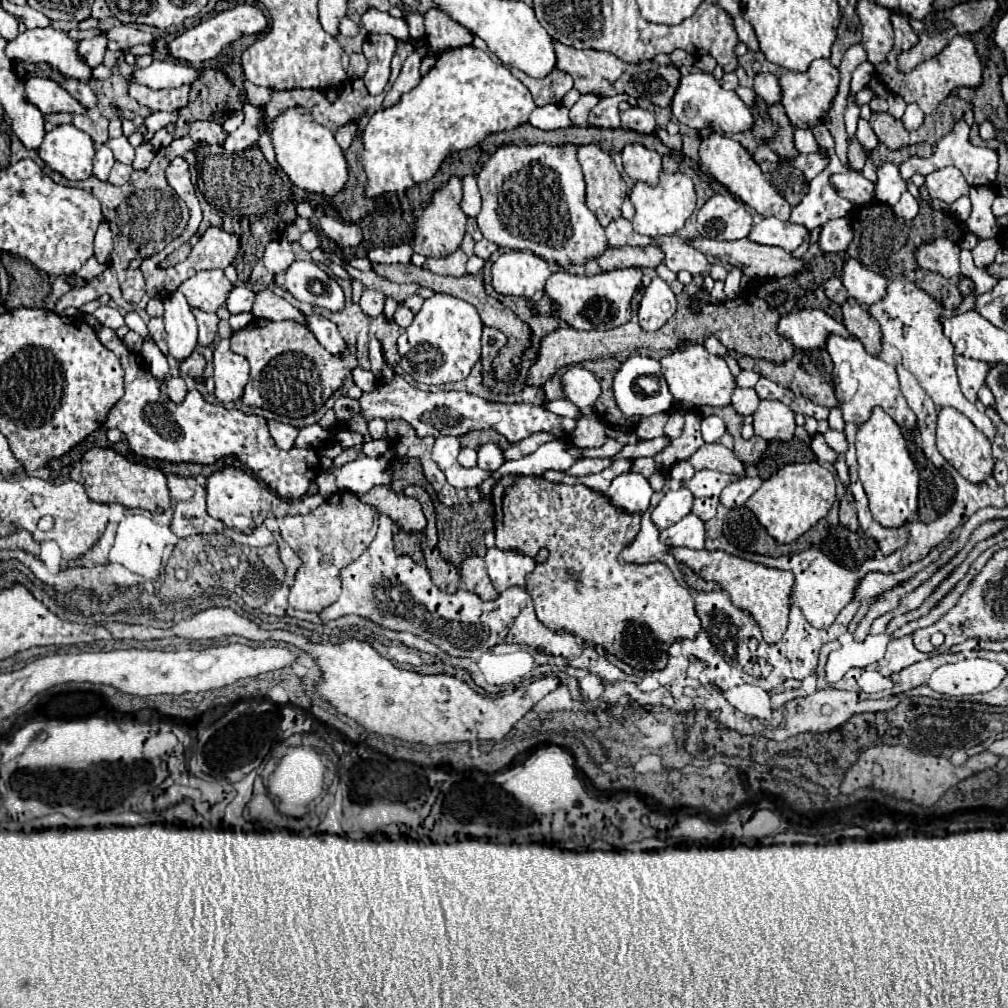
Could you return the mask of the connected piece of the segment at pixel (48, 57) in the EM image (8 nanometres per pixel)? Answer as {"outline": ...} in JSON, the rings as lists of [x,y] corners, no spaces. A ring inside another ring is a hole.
{"outline":[[[36,27],[36,29],[26,29],[22,33],[18,33],[16,39],[8,41],[6,43],[6,57],[8,59],[20,59],[20,61],[26,61],[26,63],[48,63],[52,69],[68,75],[68,77],[74,77],[74,79],[80,79],[80,81],[90,81],[92,79],[92,69],[88,65],[84,65],[84,61],[80,61],[78,57],[78,45],[74,39],[70,39],[64,31],[58,31],[58,29],[52,29],[52,27]]]}

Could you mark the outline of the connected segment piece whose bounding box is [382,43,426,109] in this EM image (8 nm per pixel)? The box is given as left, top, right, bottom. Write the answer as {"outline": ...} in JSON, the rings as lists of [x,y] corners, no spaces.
{"outline":[[[416,43],[416,45],[414,45],[414,53],[404,61],[402,71],[400,71],[398,79],[394,81],[392,89],[386,93],[382,109],[392,107],[394,103],[398,103],[398,99],[400,99],[400,95],[402,95],[402,93],[410,91],[419,83],[418,80],[421,78],[420,61],[422,61],[422,57],[424,57],[424,55],[426,55],[426,49],[424,49],[424,47],[420,47],[420,45]]]}

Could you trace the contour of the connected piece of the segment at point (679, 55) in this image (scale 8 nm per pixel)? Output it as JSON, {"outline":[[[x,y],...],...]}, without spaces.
{"outline":[[[674,49],[670,53],[670,61],[676,65],[676,67],[690,67],[694,63],[694,57],[682,49]]]}

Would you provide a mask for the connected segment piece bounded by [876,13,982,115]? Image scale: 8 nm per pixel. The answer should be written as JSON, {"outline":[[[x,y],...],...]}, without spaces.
{"outline":[[[894,13],[890,17],[892,25],[898,25],[898,33],[894,35],[896,37],[896,43],[894,43],[894,49],[888,53],[888,61],[876,65],[876,73],[880,77],[880,81],[896,95],[900,95],[906,103],[918,103],[920,109],[930,115],[940,101],[944,101],[956,87],[970,87],[970,89],[976,89],[980,83],[982,83],[982,63],[980,63],[980,57],[976,53],[976,47],[974,43],[968,39],[968,37],[954,37],[950,41],[950,45],[938,55],[938,57],[932,57],[924,63],[920,63],[916,69],[914,69],[914,75],[904,75],[898,71],[898,55],[910,47],[916,45],[916,33],[912,31],[906,15],[898,15]]]}

